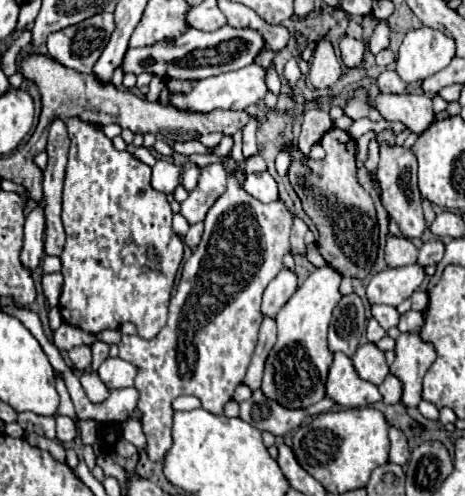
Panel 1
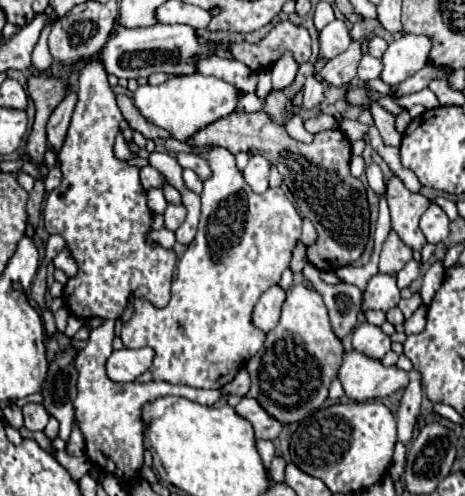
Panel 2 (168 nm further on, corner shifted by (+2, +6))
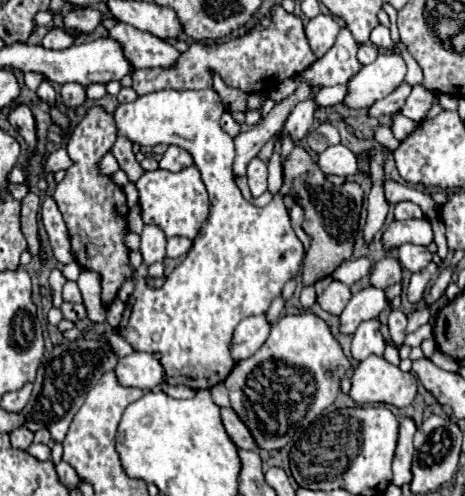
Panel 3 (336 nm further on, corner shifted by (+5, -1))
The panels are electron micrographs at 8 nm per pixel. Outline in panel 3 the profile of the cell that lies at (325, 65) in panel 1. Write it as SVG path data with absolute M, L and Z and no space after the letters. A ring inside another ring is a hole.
M314 99L300 101L300 103L294 107L294 111L290 113L290 117L288 117L286 125L284 125L284 131L286 131L294 141L300 141L300 139L306 137L308 131L312 129L314 111L316 111Z

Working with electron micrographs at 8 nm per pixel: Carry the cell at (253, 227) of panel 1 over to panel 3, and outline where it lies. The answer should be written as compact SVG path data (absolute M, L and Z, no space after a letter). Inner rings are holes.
M212 87L200 89L200 91L164 89L164 91L142 95L132 103L118 105L118 109L114 111L118 135L124 135L130 141L140 143L140 145L154 147L158 143L164 143L164 145L176 145L188 151L210 195L208 219L202 223L200 233L196 235L184 261L172 271L172 275L166 277L164 287L160 291L152 291L145 281L148 266L143 263L138 268L136 289L126 303L126 311L118 327L118 333L134 347L134 351L160 353L160 365L164 369L164 381L168 385L186 385L194 391L212 389L218 383L226 381L226 377L236 365L236 359L230 353L232 333L236 325L244 317L266 313L272 299L282 293L284 283L290 277L296 277L304 259L304 247L290 225L290 215L284 207L282 195L278 195L278 189L282 183L282 167L278 163L280 143L276 143L274 155L270 157L270 191L274 193L274 199L266 207L254 207L254 213L246 215L246 199L240 199L240 189L232 173L234 139L220 127L222 113L224 113L224 105L216 89Z

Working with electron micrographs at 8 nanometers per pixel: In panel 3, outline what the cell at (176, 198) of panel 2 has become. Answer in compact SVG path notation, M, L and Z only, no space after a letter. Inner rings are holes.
M194 165L178 173L170 173L164 169L146 171L136 181L136 187L140 191L142 219L146 225L158 225L166 233L166 237L180 235L194 239L198 235L200 225L208 217L208 191Z

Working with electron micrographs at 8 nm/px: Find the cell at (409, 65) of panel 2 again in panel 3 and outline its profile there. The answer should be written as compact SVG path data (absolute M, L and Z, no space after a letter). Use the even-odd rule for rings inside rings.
M388 51L380 53L378 59L360 69L360 73L348 83L348 95L344 103L352 109L370 107L374 101L390 95L400 83L404 83L406 63L402 55Z

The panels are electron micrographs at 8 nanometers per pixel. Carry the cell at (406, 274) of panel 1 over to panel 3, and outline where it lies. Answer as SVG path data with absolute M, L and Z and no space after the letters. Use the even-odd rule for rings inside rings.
M366 287L352 295L346 309L340 315L340 331L352 335L362 321L378 319L380 313L390 305L386 293L376 287Z

